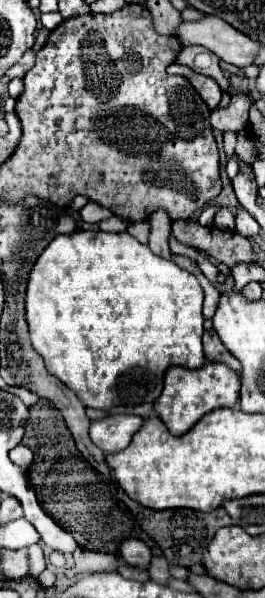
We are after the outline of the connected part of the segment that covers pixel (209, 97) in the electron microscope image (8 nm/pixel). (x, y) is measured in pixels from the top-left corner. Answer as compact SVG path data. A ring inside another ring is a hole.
M171 64L171 66L167 66L167 74L181 74L181 76L187 76L187 78L191 80L193 88L201 94L201 98L205 100L207 106L211 110L218 108L223 92L221 92L219 84L217 84L213 78L203 76L203 74L195 72L195 70L191 70L189 66L181 66L181 64Z

